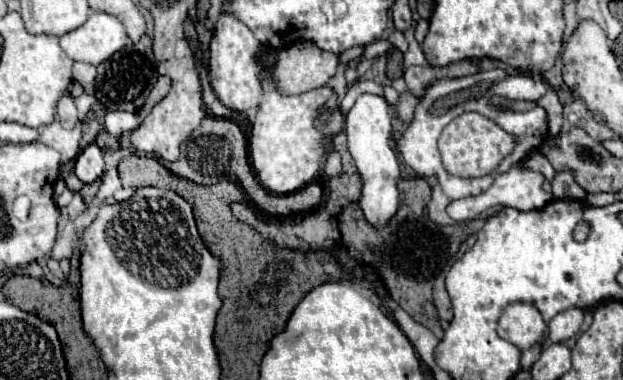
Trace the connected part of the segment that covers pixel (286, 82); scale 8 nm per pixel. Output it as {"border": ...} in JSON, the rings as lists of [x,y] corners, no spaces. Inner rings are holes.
{"border":[[[309,40],[293,42],[279,50],[275,82],[283,94],[301,94],[325,86],[339,68],[339,54],[319,50]]]}

